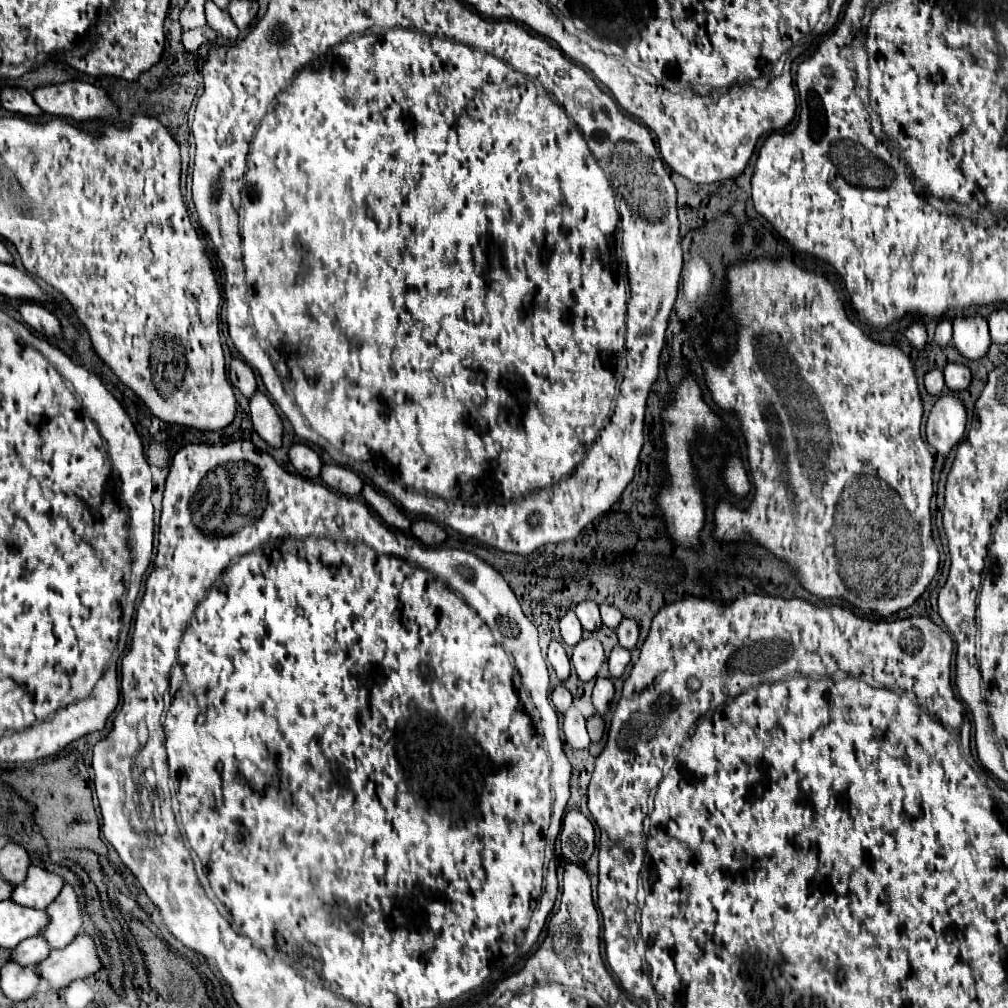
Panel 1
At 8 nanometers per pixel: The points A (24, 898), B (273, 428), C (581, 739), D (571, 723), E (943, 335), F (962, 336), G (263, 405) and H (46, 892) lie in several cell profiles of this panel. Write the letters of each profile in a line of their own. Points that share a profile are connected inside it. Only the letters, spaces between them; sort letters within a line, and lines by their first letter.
A H
B G
C D
E
F

